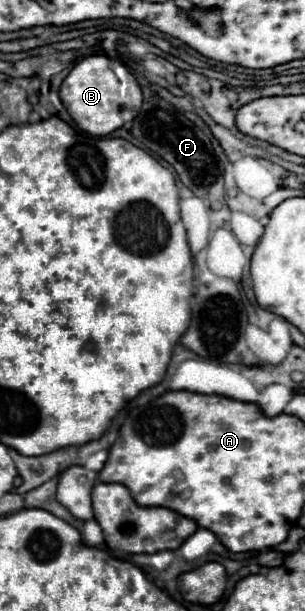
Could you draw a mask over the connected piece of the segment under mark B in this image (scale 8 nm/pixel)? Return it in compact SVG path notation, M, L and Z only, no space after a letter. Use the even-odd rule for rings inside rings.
M91 55L91 57L85 57L83 61L79 61L71 69L71 73L61 83L59 95L61 95L61 101L63 101L65 109L69 111L69 115L73 117L73 121L77 123L77 127L81 131L85 131L89 135L95 135L95 137L105 137L105 135L109 135L115 129L125 125L119 87L121 87L121 83L111 69L109 57ZM99 65L109 65L109 69L103 69L103 73L99 75Z

